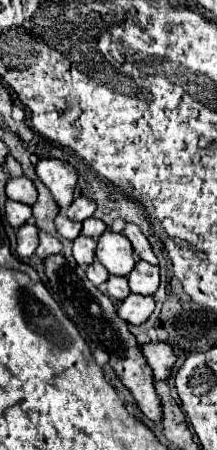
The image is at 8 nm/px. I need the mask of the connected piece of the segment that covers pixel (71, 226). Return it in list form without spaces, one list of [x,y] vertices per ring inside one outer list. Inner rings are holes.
[[[58,214],[56,216],[56,228],[58,228],[58,232],[60,232],[62,238],[74,240],[82,232],[82,222],[74,222],[74,220],[66,218],[64,214]]]

